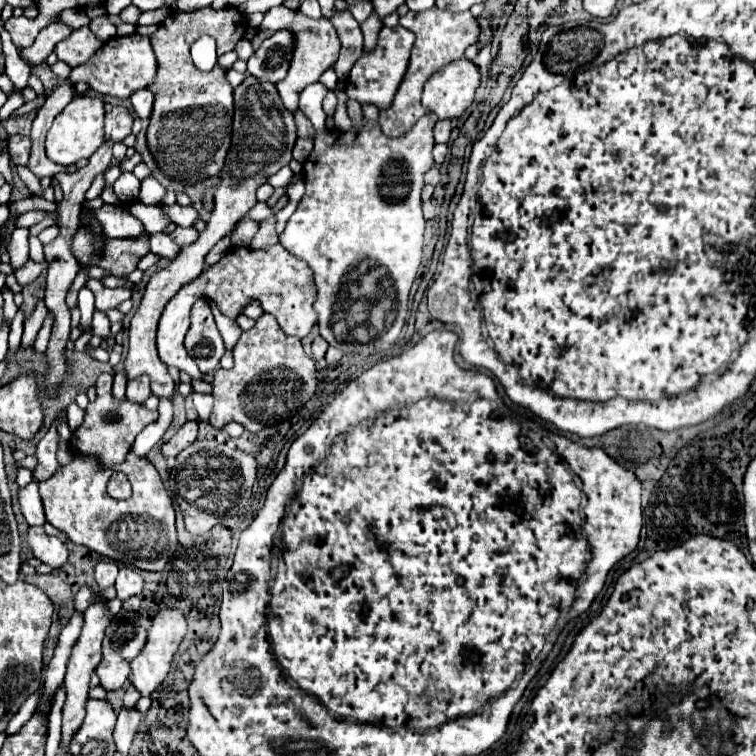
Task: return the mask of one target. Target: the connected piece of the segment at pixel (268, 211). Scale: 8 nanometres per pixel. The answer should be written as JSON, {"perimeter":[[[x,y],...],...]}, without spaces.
{"perimeter":[[[258,202],[246,216],[248,218],[252,218],[252,220],[256,220],[256,222],[260,222],[260,220],[264,220],[264,218],[268,218],[268,216],[272,216],[274,212],[272,212],[272,208],[268,206],[268,204],[262,204],[262,202]]]}

